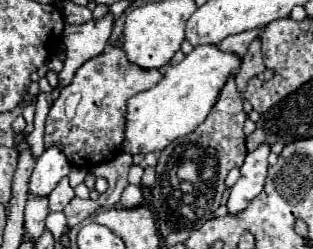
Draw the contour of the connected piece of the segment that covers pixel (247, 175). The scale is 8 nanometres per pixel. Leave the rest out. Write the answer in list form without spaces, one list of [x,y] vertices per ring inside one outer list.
[[[258,145],[256,151],[248,153],[244,165],[240,167],[240,179],[230,189],[228,199],[228,213],[238,215],[248,207],[248,203],[264,189],[264,179],[268,171],[268,153],[270,145]]]

